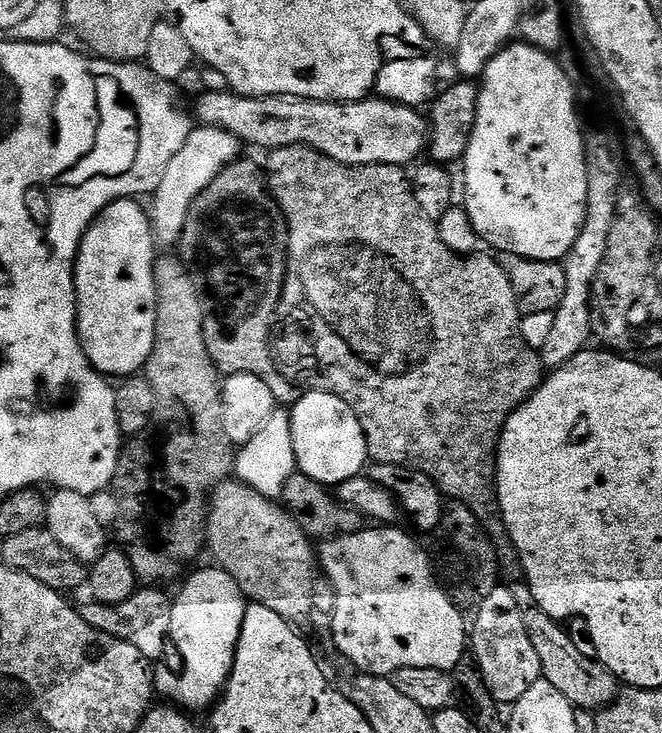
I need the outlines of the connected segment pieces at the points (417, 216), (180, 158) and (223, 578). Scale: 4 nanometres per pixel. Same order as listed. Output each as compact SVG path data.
M295 144L294 146L286 146L285 148L273 148L267 153L268 168L266 164L266 183L272 193L273 200L280 205L281 212L284 213L284 221L288 223L288 250L286 259L288 262L288 271L284 273L284 292L280 296L280 306L278 309L278 327L275 329L272 337L272 359L276 361L277 370L284 375L289 382L299 386L304 390L311 390L314 392L332 392L338 398L342 398L342 402L346 402L346 406L350 406L350 410L354 410L354 414L358 418L358 422L364 431L364 437L368 443L369 457L378 464L397 464L398 466L406 466L407 468L416 468L419 472L424 472L444 493L448 500L457 500L466 506L470 506L470 510L474 510L474 514L480 519L480 527L483 528L484 533L490 537L493 546L496 547L496 557L500 559L500 575L509 585L511 585L512 593L514 594L515 601L524 612L524 625L526 626L526 634L530 638L530 642L534 645L534 650L538 653L538 662L540 663L540 675L546 682L550 682L550 686L554 686L554 690L562 693L562 698L566 698L572 703L575 709L591 709L599 710L607 708L618 695L618 681L616 675L610 669L604 667L599 660L593 658L587 651L583 652L566 633L563 632L561 625L554 618L550 618L550 614L546 614L534 602L534 594L530 594L527 583L524 578L524 568L520 565L520 555L516 553L516 547L512 544L510 534L506 530L506 522L500 518L500 504L496 501L496 448L500 445L500 435L504 429L505 422L510 418L510 414L514 414L516 409L532 397L532 393L540 387L542 381L546 376L546 369L542 361L540 361L539 351L531 348L526 341L522 338L520 333L520 322L522 313L520 308L516 305L514 298L514 290L510 286L510 278L506 271L505 265L499 264L496 260L491 260L490 257L484 256L485 254L473 254L471 256L458 256L450 250L450 246L446 246L446 242L442 242L442 238L436 232L437 221L428 220L422 214L422 210L418 206L418 202L412 193L412 185L409 177L406 175L403 167L394 164L343 164L334 158L330 158L326 154L322 154L318 150L308 148L304 144Z
M204 125L193 127L182 150L170 158L170 166L166 166L166 174L162 174L162 182L151 201L152 238L161 249L172 250L179 245L184 219L190 206L200 197L202 190L206 190L206 186L218 178L222 169L241 159L240 148L242 141L228 131Z
M219 566L196 572L184 584L184 589L172 600L170 614L170 644L184 663L184 672L159 672L154 676L154 688L181 710L208 710L220 699L232 672L238 638L244 621L246 597L238 582Z

